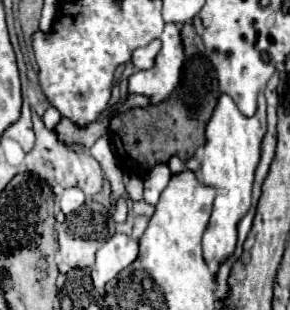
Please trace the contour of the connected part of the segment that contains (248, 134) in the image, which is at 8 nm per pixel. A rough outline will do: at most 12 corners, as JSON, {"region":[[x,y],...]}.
{"region":[[221,93],[201,179],[217,187],[205,261],[235,249],[267,131],[265,95],[243,115]]}

